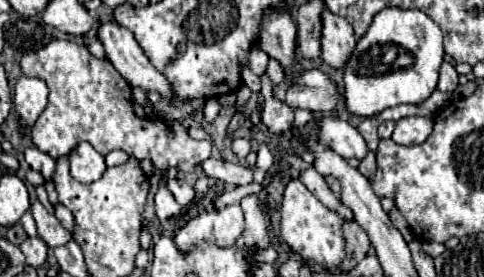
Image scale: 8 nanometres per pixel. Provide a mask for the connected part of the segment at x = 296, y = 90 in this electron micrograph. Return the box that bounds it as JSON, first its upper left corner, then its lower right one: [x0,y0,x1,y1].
[286,69,338,113]

